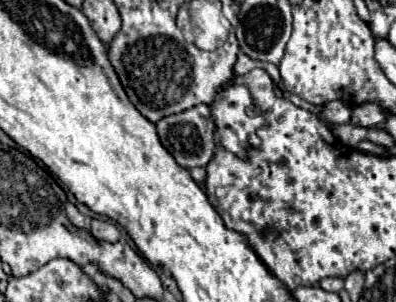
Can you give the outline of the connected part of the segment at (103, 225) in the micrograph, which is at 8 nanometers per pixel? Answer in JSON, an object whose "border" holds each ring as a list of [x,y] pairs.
{"border":[[[93,220],[91,222],[91,234],[97,238],[97,240],[107,240],[107,242],[117,242],[119,240],[119,230],[113,222],[109,220]]]}

